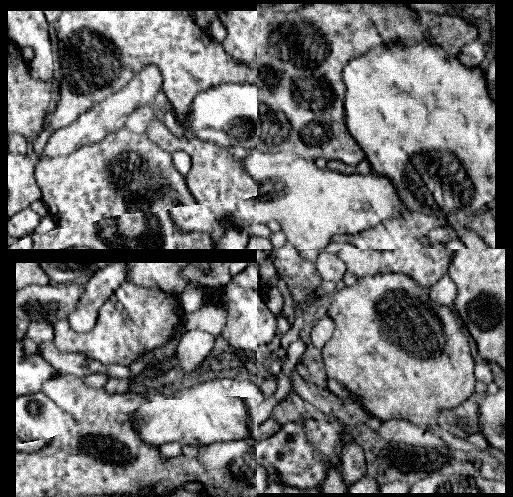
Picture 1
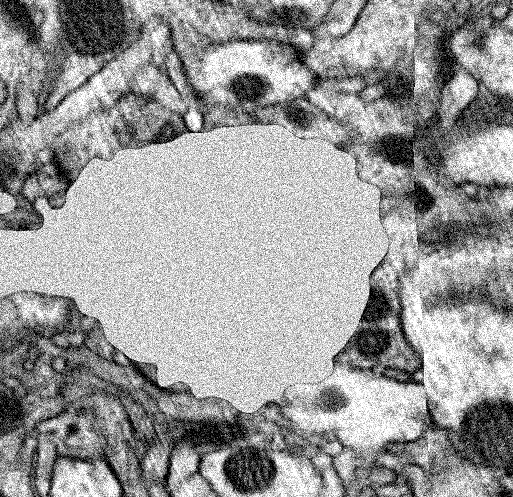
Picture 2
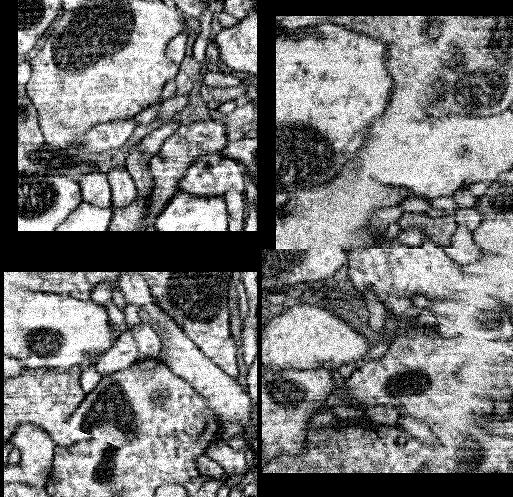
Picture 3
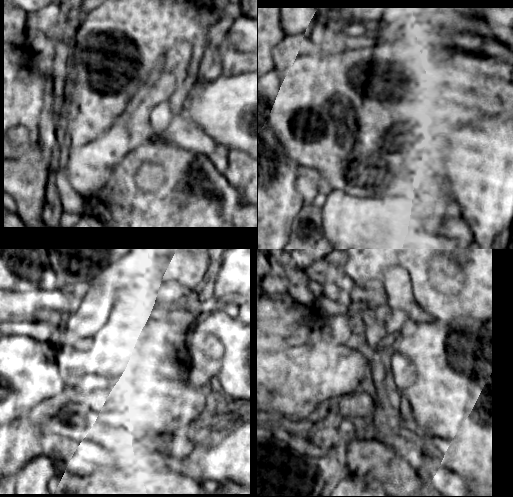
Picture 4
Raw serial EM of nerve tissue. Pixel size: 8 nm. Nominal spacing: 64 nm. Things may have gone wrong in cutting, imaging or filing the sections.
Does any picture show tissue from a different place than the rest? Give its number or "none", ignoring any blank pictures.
none

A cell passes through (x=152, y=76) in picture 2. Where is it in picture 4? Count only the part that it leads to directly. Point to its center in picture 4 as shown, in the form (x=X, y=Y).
(x=161, y=114)

